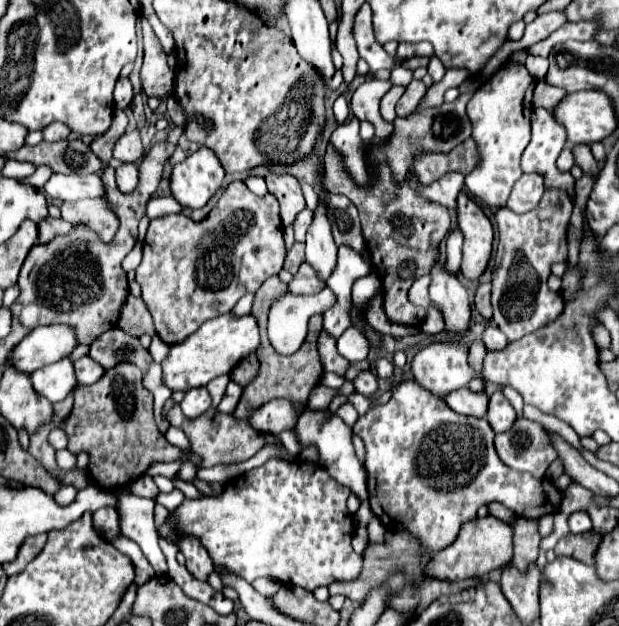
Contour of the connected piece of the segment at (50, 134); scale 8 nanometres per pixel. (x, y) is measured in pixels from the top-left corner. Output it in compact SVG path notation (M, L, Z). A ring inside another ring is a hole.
M53 122L51 126L47 126L43 130L43 140L45 142L61 142L61 140L65 140L69 136L69 132L71 130L67 130L67 126L63 126L61 122Z

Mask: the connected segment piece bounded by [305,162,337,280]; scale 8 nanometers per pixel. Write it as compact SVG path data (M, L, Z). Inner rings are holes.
M323 162L317 166L315 170L317 180L315 180L315 192L317 192L317 208L313 212L313 222L307 230L307 262L317 270L321 280L327 280L327 274L331 274L331 270L335 268L335 258L337 258L337 244L333 242L333 234L331 234L331 224L327 218L327 196L329 190L323 182L325 176L325 168Z

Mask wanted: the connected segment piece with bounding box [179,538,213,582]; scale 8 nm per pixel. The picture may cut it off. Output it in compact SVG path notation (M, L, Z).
M187 538L187 542L181 542L179 550L185 554L187 570L193 574L193 578L207 582L209 574L213 572L213 562L211 562L209 554L203 550L203 546L199 546L195 542L195 538Z

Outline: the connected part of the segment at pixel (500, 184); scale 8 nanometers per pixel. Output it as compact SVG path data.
M525 66L501 68L467 104L467 116L473 124L473 140L479 146L481 162L465 176L465 188L491 208L505 206L513 184L521 178L519 158L529 144L531 126L529 118L533 112L533 90L535 80L529 76Z

